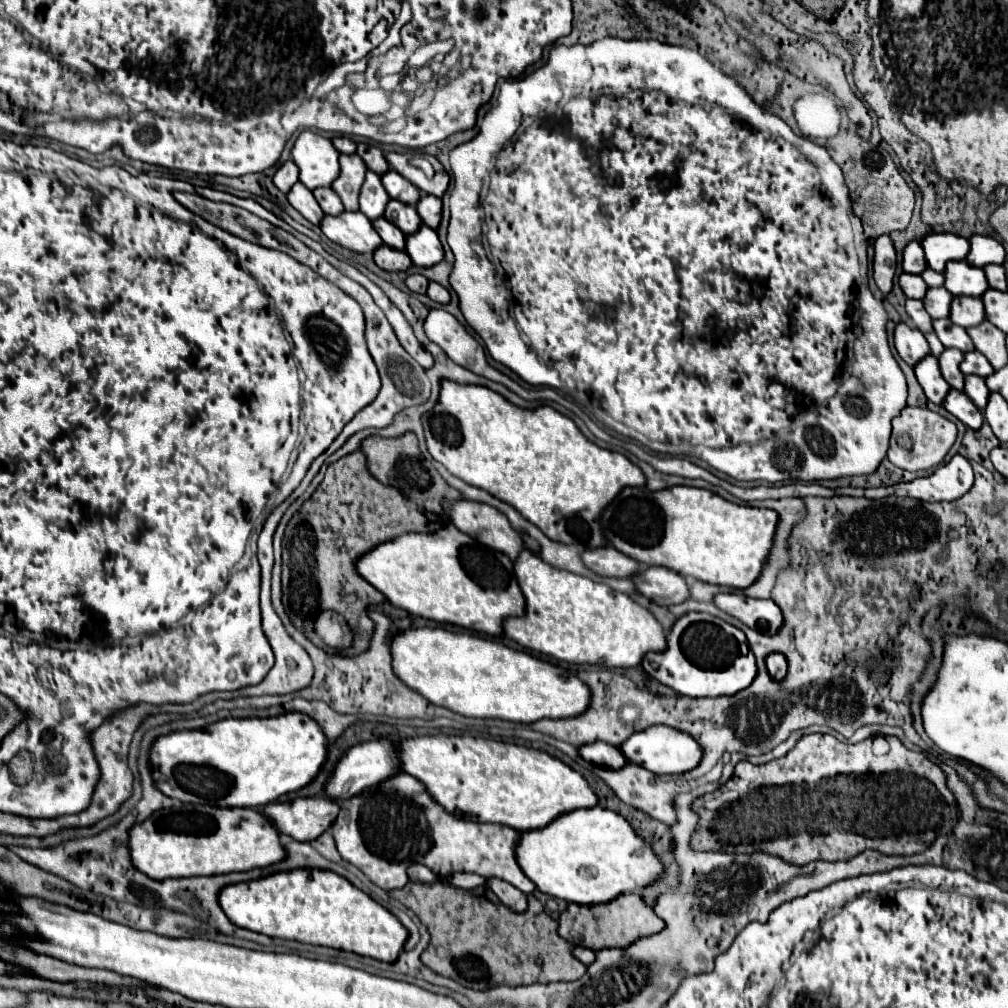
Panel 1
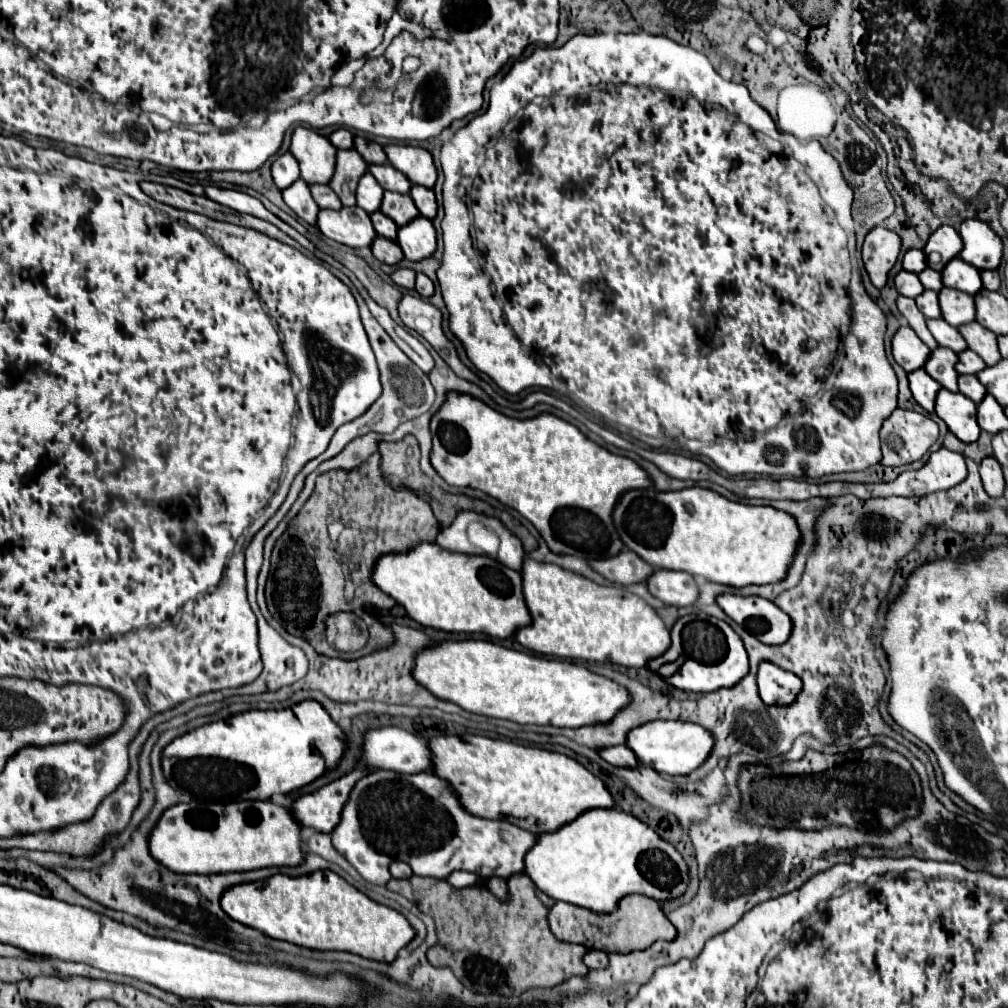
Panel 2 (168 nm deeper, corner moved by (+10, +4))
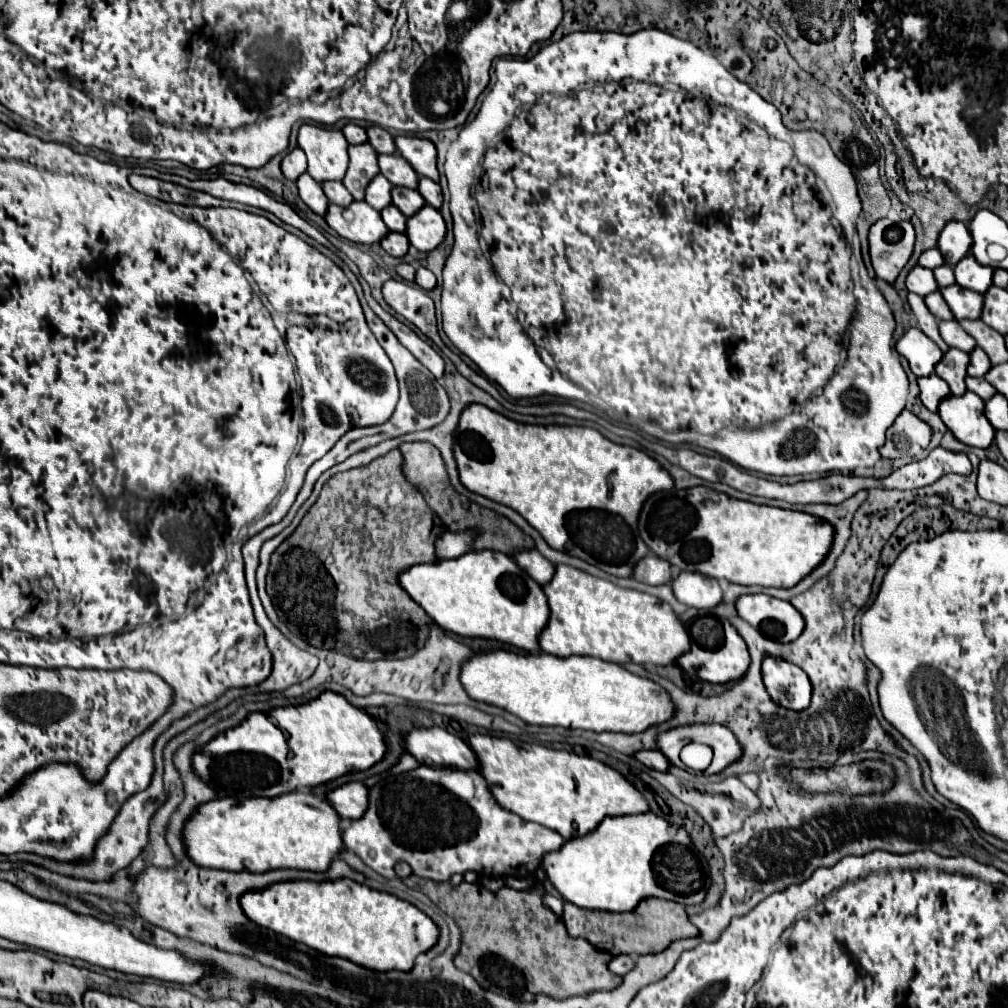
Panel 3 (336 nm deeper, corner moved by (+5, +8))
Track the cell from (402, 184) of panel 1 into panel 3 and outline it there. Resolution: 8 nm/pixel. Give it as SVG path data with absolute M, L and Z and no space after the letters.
M381 154L379 156L379 168L381 168L381 174L391 184L405 186L405 188L417 188L419 176L403 156L399 156L399 154Z

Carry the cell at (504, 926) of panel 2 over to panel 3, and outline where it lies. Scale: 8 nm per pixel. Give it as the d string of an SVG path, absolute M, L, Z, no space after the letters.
M413 874L403 882L423 892L457 922L463 930L463 944L455 956L455 964L459 970L471 974L485 990L517 1000L521 998L521 990L563 1000L597 990L613 990L623 980L609 972L607 964L613 960L609 952L599 952L585 938L569 936L563 920L537 896L537 890L543 888L541 884L531 892L503 886L497 894L491 894L479 884L463 882L453 888L449 882L433 882Z

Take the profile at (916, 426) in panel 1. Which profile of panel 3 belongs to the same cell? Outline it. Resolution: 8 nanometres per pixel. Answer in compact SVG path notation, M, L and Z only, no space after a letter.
M903 410L895 424L887 430L887 442L879 448L879 454L883 458L915 458L927 450L929 440L931 428L909 410Z

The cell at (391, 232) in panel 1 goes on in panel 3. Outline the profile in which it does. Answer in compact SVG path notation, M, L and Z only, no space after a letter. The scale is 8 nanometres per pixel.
M389 204L387 208L381 210L381 216L383 216L383 222L387 224L389 230L393 230L393 232L405 232L407 218L401 214L401 210L397 206Z

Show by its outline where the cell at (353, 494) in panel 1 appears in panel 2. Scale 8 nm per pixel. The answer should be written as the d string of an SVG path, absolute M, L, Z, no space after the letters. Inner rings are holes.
M378 452L358 468L324 472L318 476L312 496L276 540L266 584L268 610L290 634L308 640L318 654L360 658L380 646L384 648L392 642L392 632L368 614L368 606L390 608L394 600L372 582L372 566L382 554L402 552L424 540L434 542L438 532L440 524L426 500L420 500L410 490L392 490L382 480ZM334 522L344 524L336 540L328 530ZM346 584L354 586L354 596L350 600L346 600ZM340 610L356 612L368 624L368 644L354 654L338 652L324 640L324 620Z

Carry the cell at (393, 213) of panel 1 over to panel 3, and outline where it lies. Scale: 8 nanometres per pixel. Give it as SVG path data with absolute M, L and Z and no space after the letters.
M393 186L393 204L397 208L401 208L401 212L405 212L405 216L413 216L417 210L421 210L421 206L425 204L423 196L417 190L411 188L401 188L401 186Z

